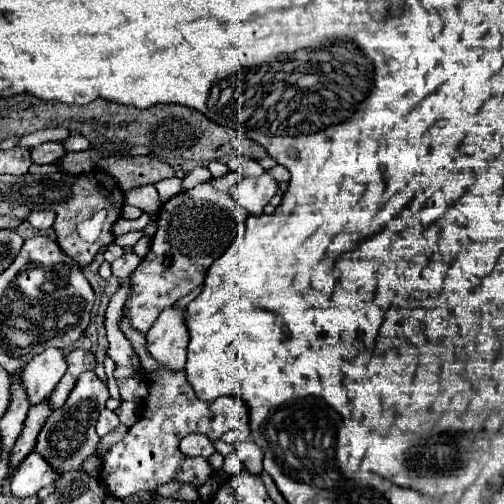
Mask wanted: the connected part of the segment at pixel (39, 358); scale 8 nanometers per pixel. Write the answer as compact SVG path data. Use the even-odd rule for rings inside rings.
M45 350L37 354L19 374L19 380L27 392L27 400L31 406L47 400L47 394L55 388L55 384L63 378L67 370L63 350Z

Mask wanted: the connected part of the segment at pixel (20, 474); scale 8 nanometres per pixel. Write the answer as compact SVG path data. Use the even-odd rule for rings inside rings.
M31 452L19 464L19 468L17 468L15 476L11 478L9 486L11 486L11 492L15 496L25 498L25 496L35 496L39 488L53 484L55 478L57 478L57 470L47 466L47 460L41 454Z

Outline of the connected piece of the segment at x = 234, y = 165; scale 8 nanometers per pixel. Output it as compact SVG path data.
M245 156L229 160L227 166L229 166L229 170L233 170L233 172L237 172L241 176L261 176L265 172L253 158L245 158Z

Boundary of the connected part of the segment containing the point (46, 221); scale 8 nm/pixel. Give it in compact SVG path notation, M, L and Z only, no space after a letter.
M31 210L27 216L27 222L39 230L47 230L53 226L55 214L51 210Z

